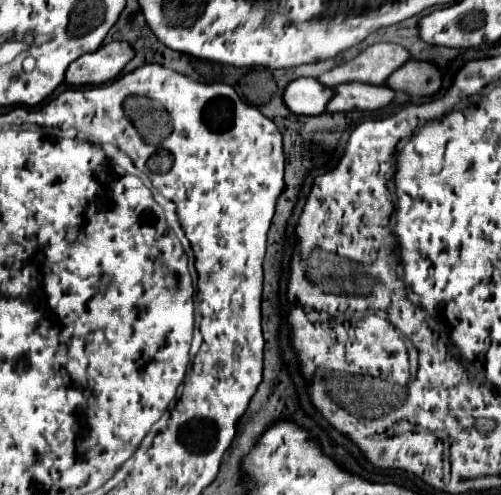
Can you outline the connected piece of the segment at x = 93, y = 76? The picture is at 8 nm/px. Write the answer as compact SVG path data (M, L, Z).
M112 41L98 51L84 53L66 71L68 85L104 85L120 75L126 63L134 57L134 49L124 41Z

